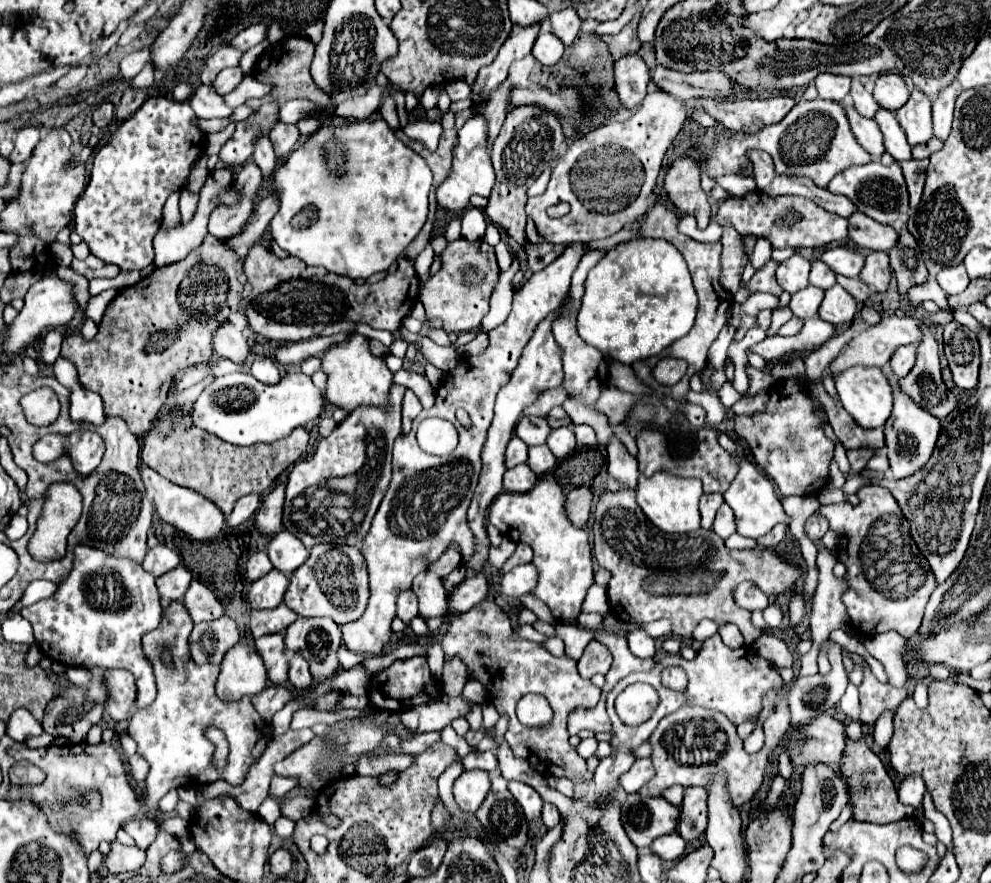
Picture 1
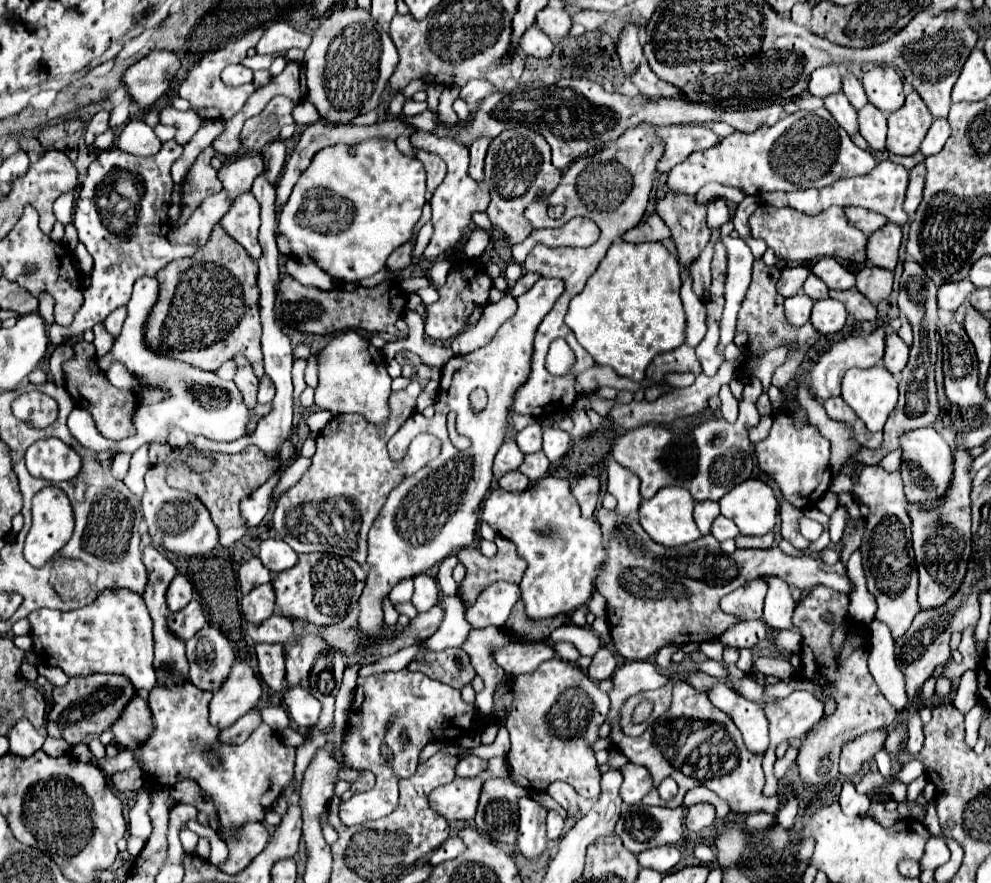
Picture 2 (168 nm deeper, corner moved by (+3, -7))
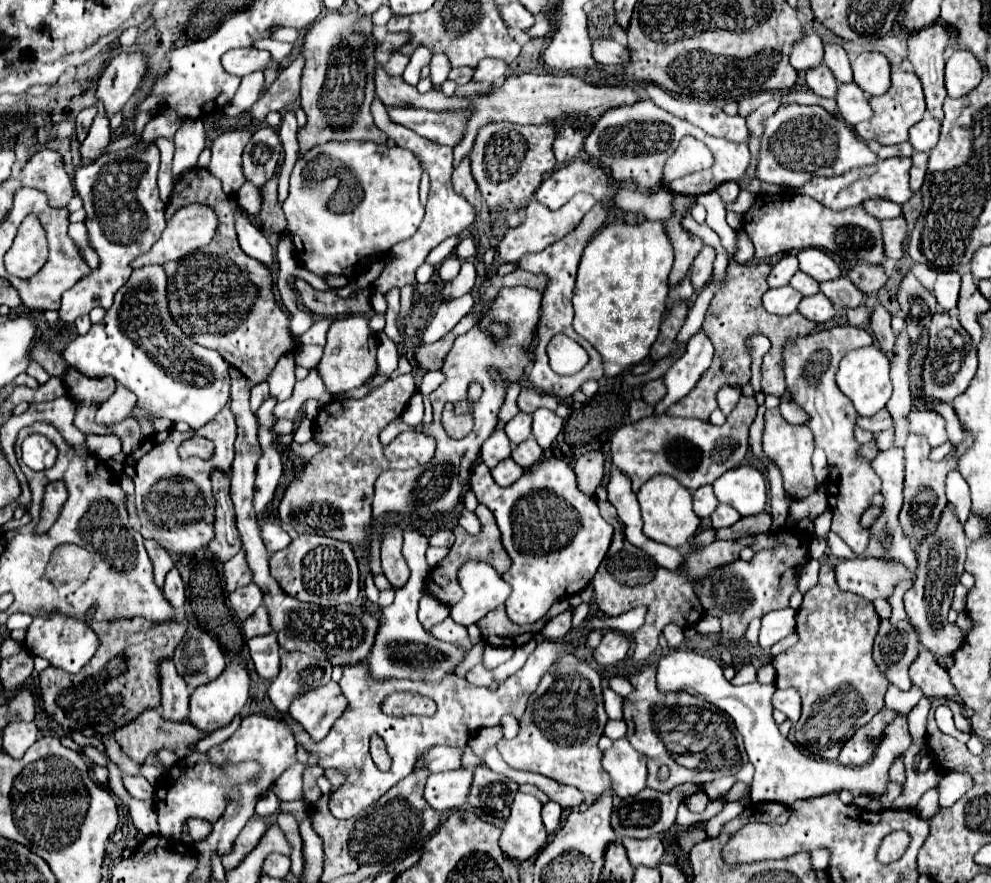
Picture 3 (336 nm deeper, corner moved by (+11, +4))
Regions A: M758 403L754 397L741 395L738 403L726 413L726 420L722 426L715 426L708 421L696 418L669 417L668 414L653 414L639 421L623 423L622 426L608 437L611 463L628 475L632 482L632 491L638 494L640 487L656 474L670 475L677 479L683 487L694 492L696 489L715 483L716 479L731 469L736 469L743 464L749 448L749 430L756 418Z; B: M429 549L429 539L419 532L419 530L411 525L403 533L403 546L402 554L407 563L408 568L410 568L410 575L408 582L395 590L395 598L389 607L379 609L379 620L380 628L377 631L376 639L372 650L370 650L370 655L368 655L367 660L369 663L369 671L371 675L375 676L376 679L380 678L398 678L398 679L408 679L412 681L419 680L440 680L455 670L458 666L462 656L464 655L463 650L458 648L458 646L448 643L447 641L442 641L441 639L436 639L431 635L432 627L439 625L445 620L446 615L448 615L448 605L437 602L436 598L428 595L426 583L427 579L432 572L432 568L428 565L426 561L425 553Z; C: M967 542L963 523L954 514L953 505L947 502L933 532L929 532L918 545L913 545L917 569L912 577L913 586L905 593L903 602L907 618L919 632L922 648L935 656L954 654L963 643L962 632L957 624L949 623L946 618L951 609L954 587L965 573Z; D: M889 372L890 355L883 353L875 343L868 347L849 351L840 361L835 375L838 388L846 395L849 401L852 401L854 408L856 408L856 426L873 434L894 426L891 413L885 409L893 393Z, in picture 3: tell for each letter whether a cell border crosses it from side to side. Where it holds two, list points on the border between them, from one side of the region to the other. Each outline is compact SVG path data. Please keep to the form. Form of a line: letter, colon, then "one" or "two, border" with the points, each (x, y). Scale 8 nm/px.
A: one
B: two, border (427, 594), (419, 600), (416, 615), (419, 623), (430, 634)
C: one
D: two, border (884, 409), (878, 410), (871, 416), (857, 416)

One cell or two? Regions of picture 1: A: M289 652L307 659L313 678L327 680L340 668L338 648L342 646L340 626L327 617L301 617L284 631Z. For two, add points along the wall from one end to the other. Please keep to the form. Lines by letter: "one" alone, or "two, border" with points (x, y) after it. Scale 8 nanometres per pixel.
A: one

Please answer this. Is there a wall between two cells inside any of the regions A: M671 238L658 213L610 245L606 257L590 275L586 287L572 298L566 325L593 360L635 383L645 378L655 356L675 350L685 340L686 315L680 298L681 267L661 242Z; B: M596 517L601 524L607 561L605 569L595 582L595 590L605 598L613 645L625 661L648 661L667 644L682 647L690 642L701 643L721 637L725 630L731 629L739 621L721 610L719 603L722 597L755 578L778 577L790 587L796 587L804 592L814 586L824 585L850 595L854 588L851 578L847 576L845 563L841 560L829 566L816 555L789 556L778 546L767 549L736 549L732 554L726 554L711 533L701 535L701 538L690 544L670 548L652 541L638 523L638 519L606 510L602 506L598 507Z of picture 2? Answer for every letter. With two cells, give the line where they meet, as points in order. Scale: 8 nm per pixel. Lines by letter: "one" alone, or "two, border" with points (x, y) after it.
A: two, border (620, 240), (631, 242), (655, 240), (660, 242)
B: one

